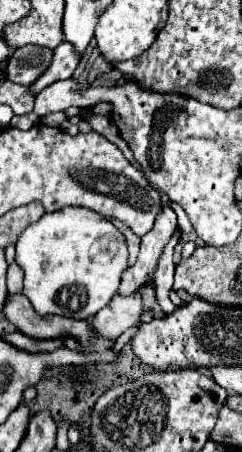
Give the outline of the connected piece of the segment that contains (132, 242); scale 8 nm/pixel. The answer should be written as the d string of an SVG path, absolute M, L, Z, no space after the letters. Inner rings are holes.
M119 228L119 232L127 240L127 250L129 250L129 262L127 264L133 264L137 260L137 254L139 254L139 242L141 242L141 238L135 236L129 228Z

